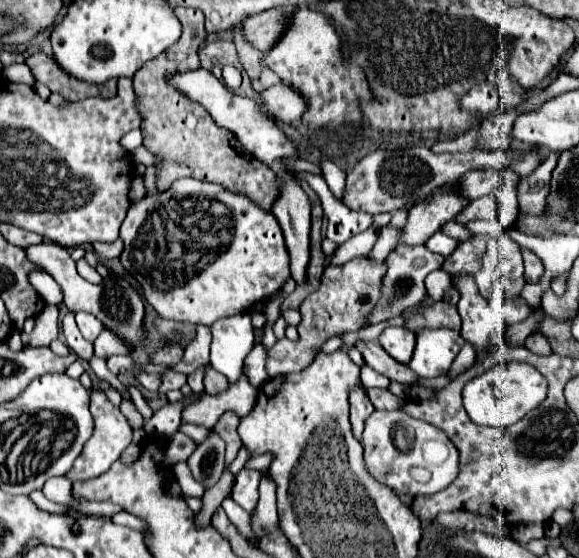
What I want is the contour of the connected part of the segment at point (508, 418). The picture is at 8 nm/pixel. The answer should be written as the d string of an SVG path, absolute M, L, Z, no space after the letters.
M502 363L494 365L490 371L474 377L466 383L462 391L462 403L468 417L476 425L490 425L490 427L510 427L520 421L526 413L536 409L546 399L548 383L546 379L528 363Z

